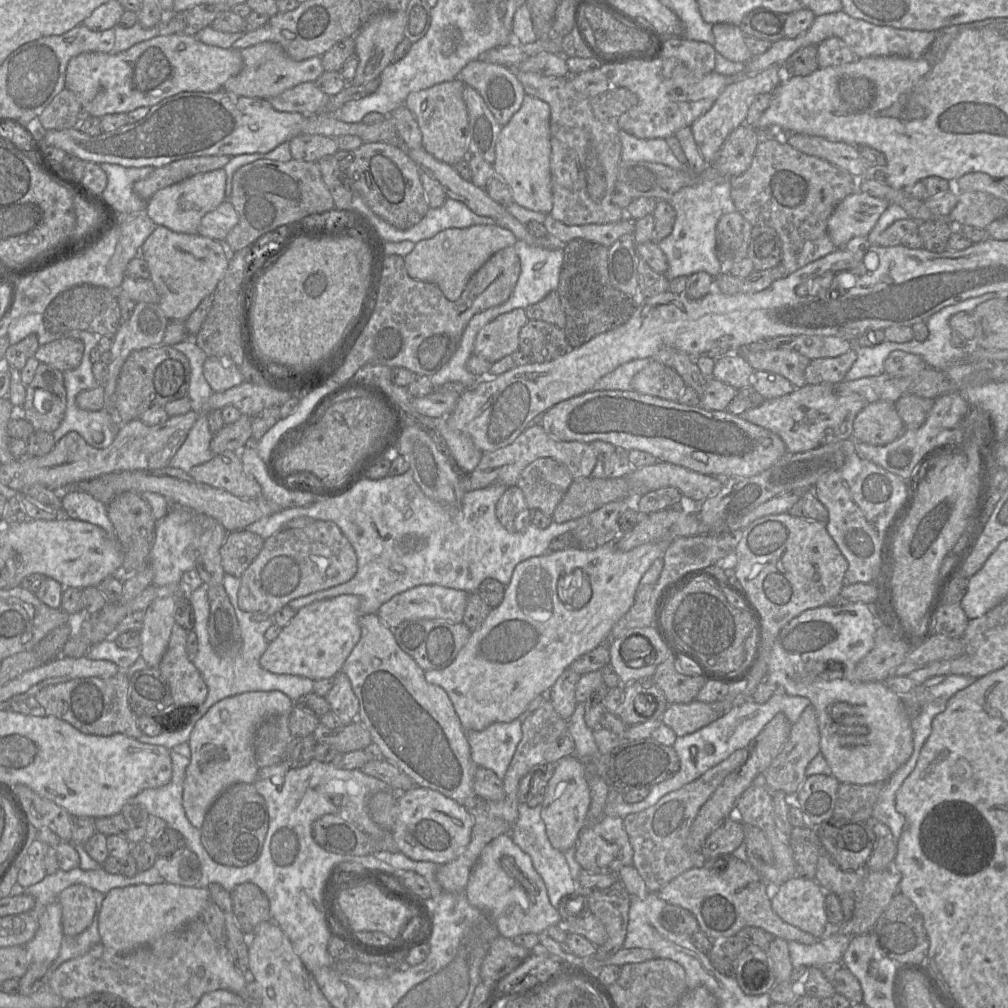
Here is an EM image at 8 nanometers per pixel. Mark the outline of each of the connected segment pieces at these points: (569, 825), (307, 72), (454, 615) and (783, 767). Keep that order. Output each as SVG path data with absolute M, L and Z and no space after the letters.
M575 756L559 760L548 782L541 803L541 818L546 835L553 848L565 852L576 846L582 829L588 825L588 811L591 804L590 789L586 779L586 766Z
M264 41L240 50L243 68L229 78L222 89L239 96L269 100L304 82L315 82L325 71L321 57L311 57L297 61L292 59L276 42Z
M420 585L393 596L379 608L377 615L390 629L404 621L421 619L458 624L463 622L467 598L468 593L462 590L439 585Z
M813 705L805 708L799 720L791 727L788 741L772 761L765 773L766 785L770 791L783 791L795 795L806 779L806 768L811 760L820 753L820 731L816 710Z

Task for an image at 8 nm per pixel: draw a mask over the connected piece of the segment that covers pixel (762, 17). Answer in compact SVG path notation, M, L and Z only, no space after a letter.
M756 8L743 17L739 28L745 36L752 36L775 43L785 38L784 25L788 14L790 13Z

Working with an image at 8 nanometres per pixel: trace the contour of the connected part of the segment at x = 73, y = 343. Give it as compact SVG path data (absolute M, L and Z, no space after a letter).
M63 337L39 346L35 357L63 372L77 368L83 358L85 344L79 338Z

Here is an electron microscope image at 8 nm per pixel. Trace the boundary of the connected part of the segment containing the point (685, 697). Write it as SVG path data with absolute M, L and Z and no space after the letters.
M670 654L656 667L652 679L662 691L668 704L692 702L706 683L700 675L686 676L677 672L675 659Z

